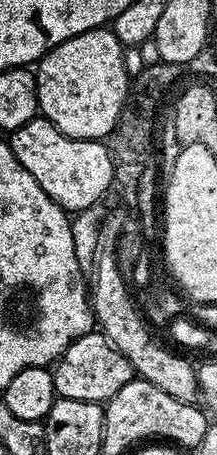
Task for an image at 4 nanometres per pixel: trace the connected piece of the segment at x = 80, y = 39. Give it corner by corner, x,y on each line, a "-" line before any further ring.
103,27
84,31
84,35
76,35
45,53
36,65
41,116
48,118
61,133
72,139
102,141
109,138
126,105
126,98
130,96
132,84
132,75
124,67
123,48
113,28

